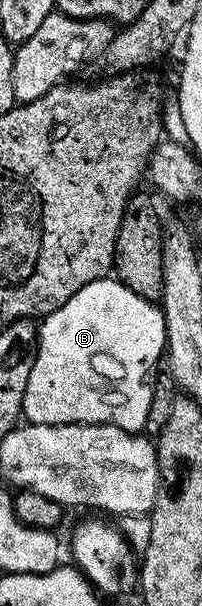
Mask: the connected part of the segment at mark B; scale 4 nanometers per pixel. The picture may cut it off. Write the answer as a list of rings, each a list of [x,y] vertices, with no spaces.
[[[110,276],[100,278],[77,292],[58,310],[46,314],[39,326],[37,344],[33,355],[33,367],[27,380],[27,392],[23,396],[23,414],[32,424],[107,424],[120,430],[130,432],[144,431],[145,421],[147,420],[147,408],[151,408],[151,396],[153,395],[153,380],[155,371],[166,353],[165,348],[165,314],[156,301],[149,301],[141,295],[136,295],[131,288],[127,288],[124,283]]]

